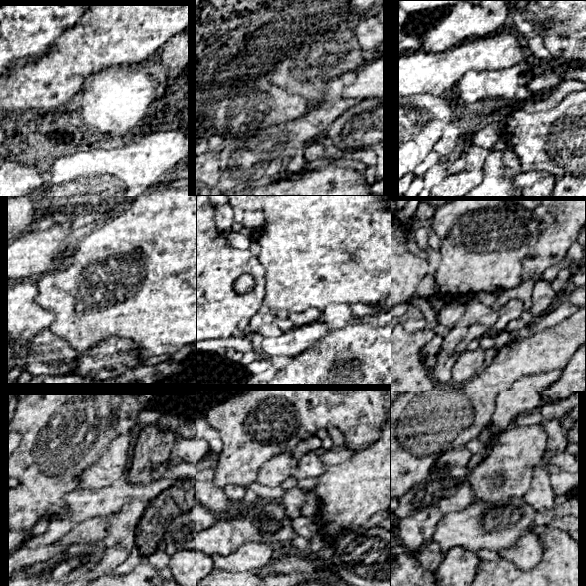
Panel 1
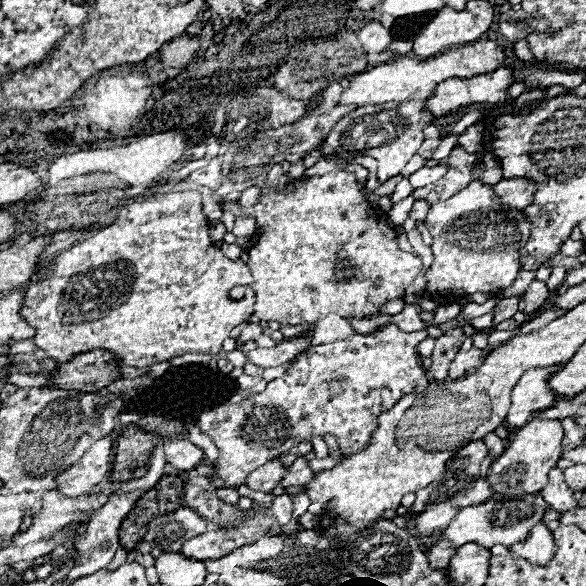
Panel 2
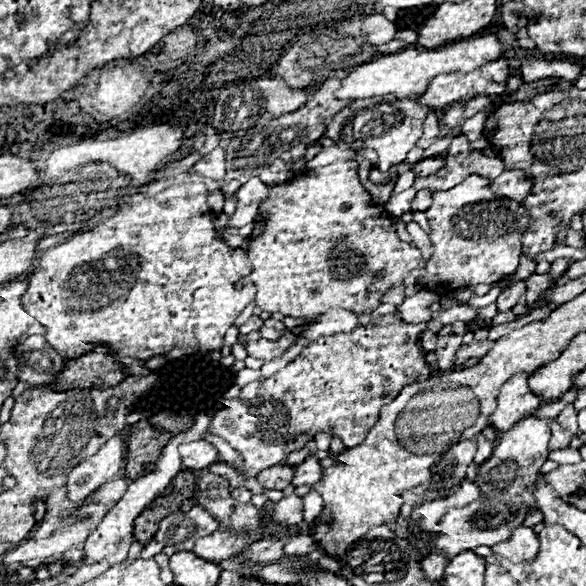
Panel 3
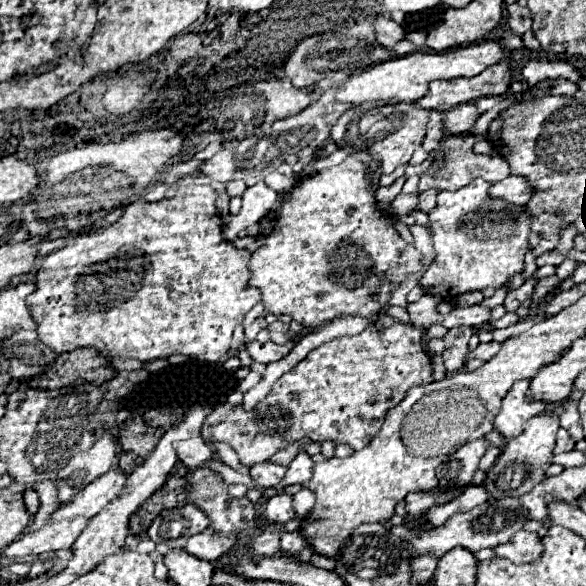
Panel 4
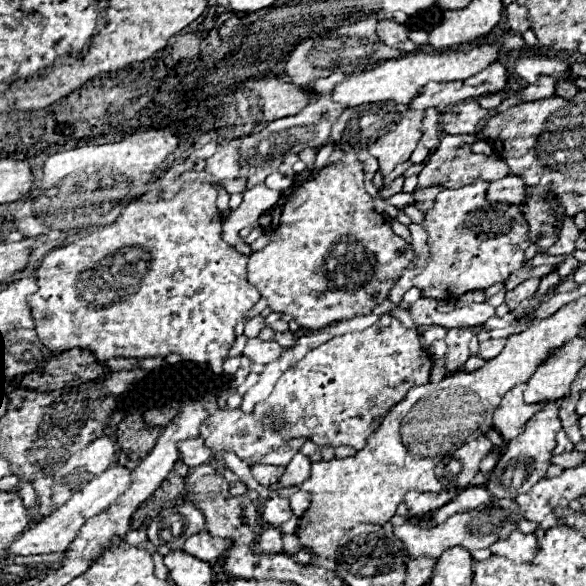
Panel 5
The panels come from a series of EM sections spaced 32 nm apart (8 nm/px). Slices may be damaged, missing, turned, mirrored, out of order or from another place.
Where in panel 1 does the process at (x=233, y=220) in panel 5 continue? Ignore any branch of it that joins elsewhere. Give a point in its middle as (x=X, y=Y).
(x=252, y=220)

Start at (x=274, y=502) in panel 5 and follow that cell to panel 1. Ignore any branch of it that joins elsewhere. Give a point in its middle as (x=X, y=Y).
(x=294, y=500)

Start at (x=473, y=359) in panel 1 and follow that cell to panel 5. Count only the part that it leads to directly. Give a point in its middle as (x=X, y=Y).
(x=490, y=349)

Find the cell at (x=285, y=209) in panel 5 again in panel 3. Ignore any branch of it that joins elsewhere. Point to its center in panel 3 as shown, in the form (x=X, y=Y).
(x=325, y=245)

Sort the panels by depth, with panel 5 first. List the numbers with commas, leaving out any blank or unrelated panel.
5, 4, 3, 2, 1

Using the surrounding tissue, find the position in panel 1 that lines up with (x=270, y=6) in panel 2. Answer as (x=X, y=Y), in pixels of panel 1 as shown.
(x=270, y=0)

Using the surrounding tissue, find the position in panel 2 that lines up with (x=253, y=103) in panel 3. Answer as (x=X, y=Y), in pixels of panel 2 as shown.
(x=251, y=111)

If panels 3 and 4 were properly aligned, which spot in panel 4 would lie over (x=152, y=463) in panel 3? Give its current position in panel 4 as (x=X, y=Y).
(x=146, y=460)

